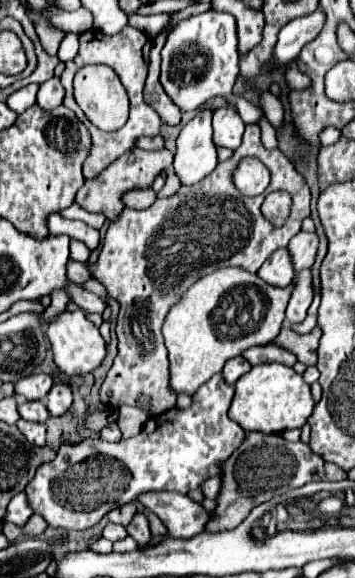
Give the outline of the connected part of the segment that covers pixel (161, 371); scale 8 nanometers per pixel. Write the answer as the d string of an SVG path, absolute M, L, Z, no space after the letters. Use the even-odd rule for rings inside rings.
M247 125L241 147L225 163L219 163L211 175L199 185L181 189L177 197L157 199L149 209L135 211L125 207L121 219L113 221L107 229L105 243L97 263L85 263L93 277L101 281L107 293L119 301L121 313L117 323L119 353L107 379L99 391L107 409L115 411L119 405L137 405L139 395L151 397L153 415L165 413L175 407L177 395L169 385L167 347L163 343L161 325L167 311L181 295L203 275L221 267L241 267L255 273L267 257L301 231L301 221L309 217L311 193L301 173L279 151L267 151L261 145L259 125ZM243 157L259 159L271 173L269 187L256 197L243 197L233 187L233 165ZM271 191L287 191L291 195L291 213L283 227L273 227L261 213L261 203Z

